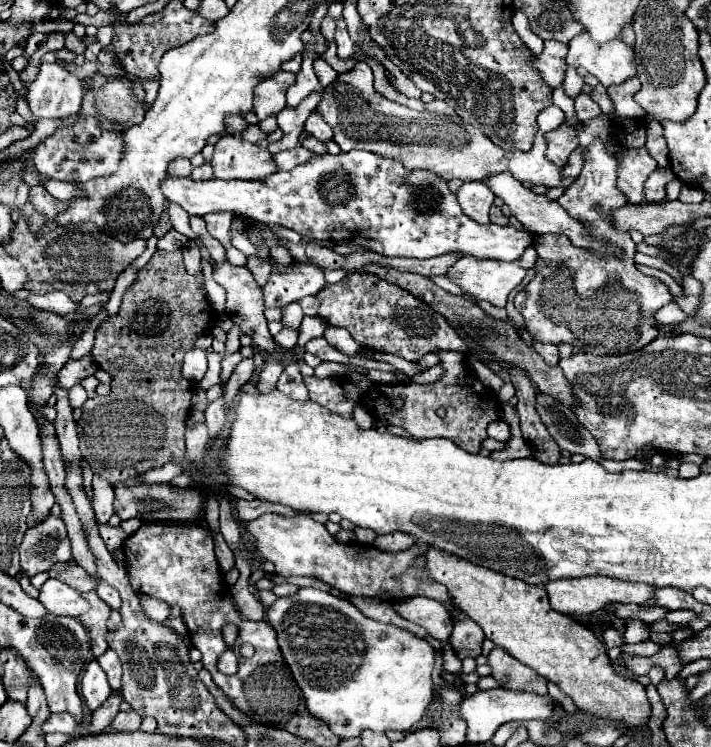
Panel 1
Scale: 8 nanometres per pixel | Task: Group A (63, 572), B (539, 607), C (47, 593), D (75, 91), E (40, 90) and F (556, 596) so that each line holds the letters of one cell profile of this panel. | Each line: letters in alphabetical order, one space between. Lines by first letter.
A
B
C
D E
F

